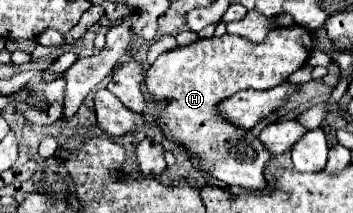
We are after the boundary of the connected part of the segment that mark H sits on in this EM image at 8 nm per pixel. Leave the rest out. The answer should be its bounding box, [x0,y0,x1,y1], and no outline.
[144,24,314,190]

